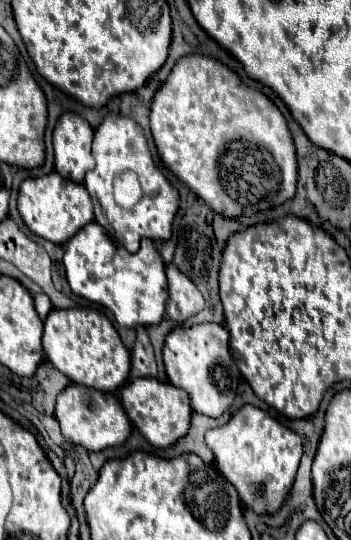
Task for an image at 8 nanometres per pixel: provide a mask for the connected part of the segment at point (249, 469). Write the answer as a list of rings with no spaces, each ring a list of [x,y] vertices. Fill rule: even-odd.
[[[243,405],[227,425],[209,429],[205,441],[215,455],[215,463],[223,477],[235,485],[243,505],[257,515],[277,513],[289,495],[299,461],[303,455],[303,439],[275,421],[255,405]]]

